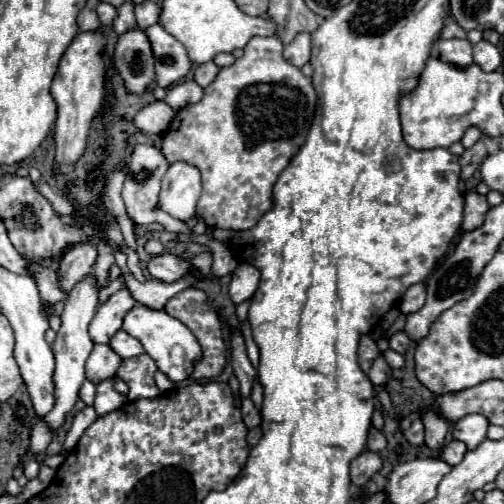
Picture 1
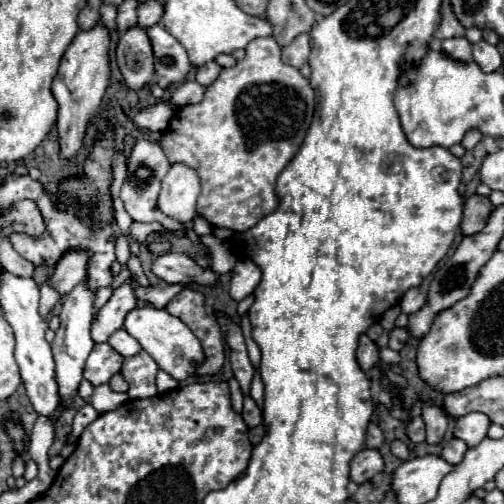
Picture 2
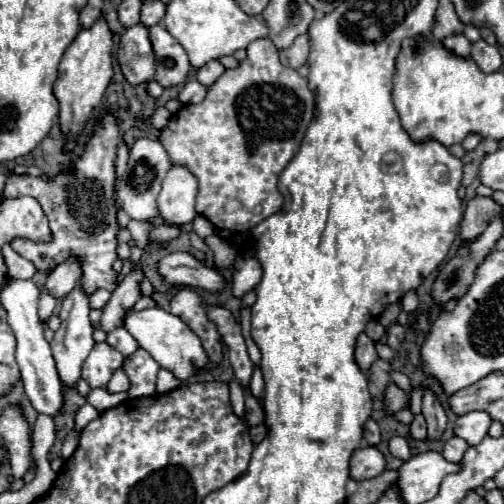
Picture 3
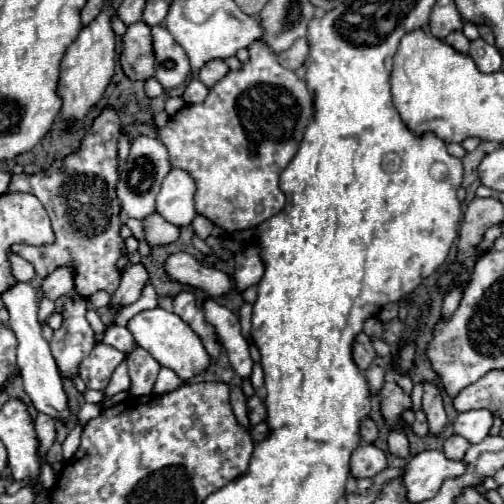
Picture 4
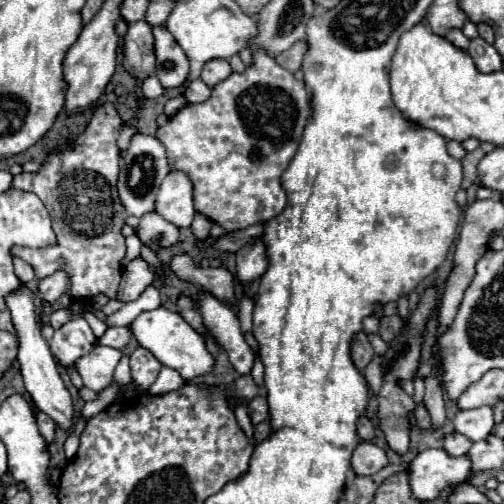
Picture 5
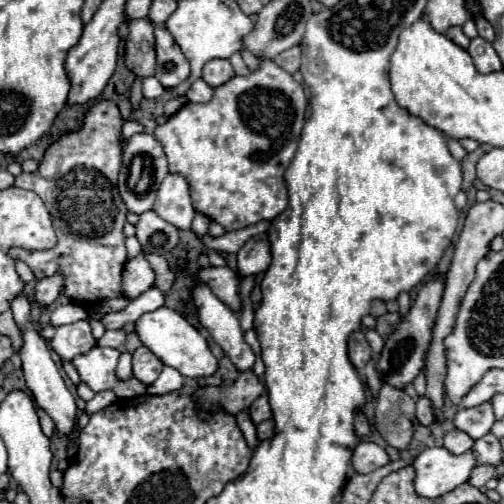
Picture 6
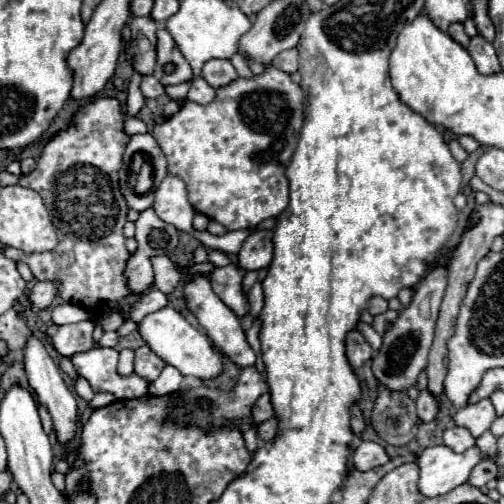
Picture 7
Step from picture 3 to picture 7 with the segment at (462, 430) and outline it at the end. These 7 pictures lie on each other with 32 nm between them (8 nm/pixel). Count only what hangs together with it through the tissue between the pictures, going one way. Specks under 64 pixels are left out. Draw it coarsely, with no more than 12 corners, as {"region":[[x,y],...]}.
{"region":[[486,398],[460,408],[456,426],[478,438],[496,418],[494,406]]}

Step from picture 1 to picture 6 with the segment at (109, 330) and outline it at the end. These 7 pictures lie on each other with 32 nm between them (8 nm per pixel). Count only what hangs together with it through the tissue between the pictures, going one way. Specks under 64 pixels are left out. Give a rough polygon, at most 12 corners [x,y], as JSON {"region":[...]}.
{"region":[[142,254],[126,262],[122,296],[138,298],[154,286],[154,272]]}

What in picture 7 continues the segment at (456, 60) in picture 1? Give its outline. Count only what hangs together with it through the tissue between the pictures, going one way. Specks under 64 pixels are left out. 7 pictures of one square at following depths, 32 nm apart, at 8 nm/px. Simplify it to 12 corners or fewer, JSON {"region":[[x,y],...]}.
{"region":[[452,24],[448,34],[460,46],[468,46],[470,38],[462,24]]}

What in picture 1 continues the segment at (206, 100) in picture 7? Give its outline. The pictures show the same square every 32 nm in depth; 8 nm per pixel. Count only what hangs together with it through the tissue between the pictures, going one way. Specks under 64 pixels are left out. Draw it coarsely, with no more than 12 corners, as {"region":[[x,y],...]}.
{"region":[[196,82],[156,88],[154,96],[176,112],[202,100]]}

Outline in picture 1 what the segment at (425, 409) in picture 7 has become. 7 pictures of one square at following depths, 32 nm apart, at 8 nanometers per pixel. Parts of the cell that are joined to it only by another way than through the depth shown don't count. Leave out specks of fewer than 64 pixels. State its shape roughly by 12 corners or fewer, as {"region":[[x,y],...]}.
{"region":[[416,418],[404,432],[412,446],[424,444],[424,424]]}

